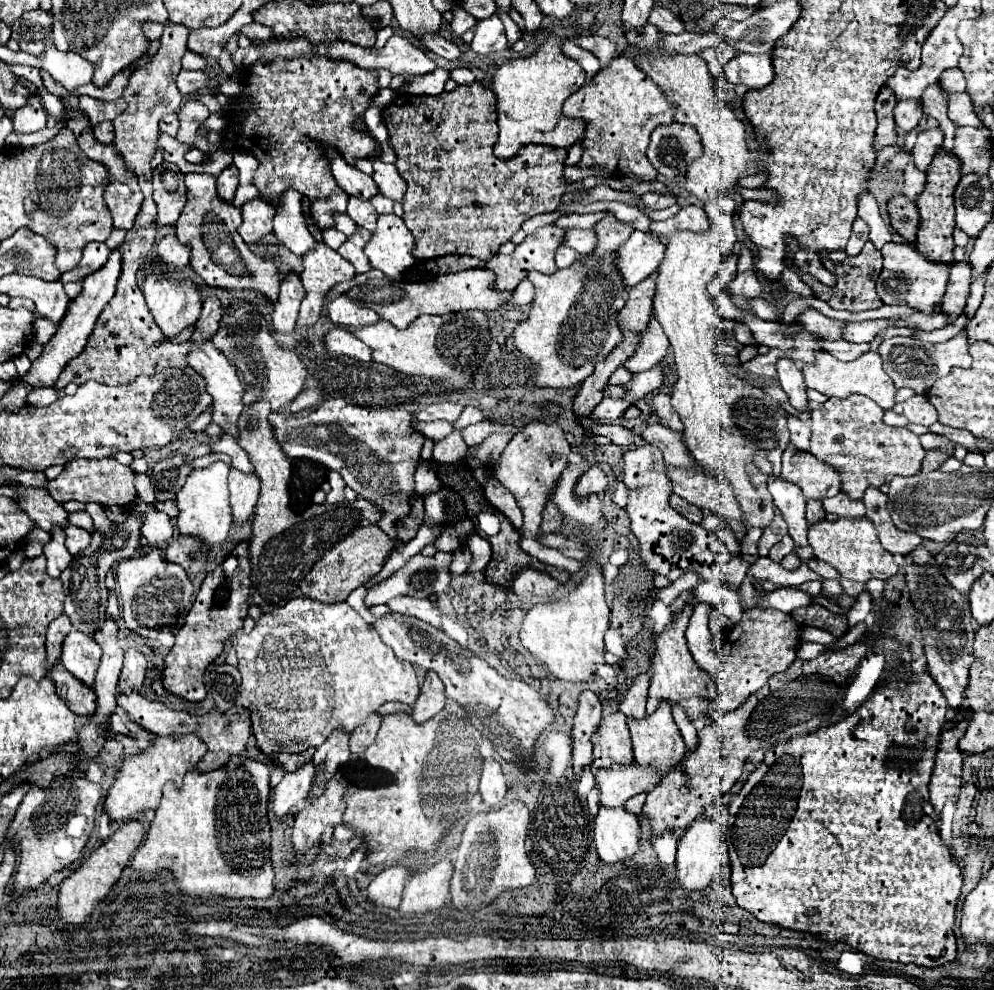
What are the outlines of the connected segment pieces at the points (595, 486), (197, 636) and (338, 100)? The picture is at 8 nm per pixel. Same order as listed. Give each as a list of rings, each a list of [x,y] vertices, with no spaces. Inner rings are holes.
[[[590,467],[576,483],[574,495],[588,497],[590,493],[602,493],[606,489],[606,475],[600,467]]]
[[[240,543],[234,547],[232,555],[238,559],[238,567],[232,575],[218,575],[218,567],[214,573],[208,573],[196,601],[186,617],[184,627],[178,631],[176,643],[164,659],[162,685],[170,695],[182,697],[184,701],[202,701],[206,697],[204,689],[204,671],[210,663],[218,659],[224,651],[226,641],[242,629],[242,621],[248,615],[248,595],[250,595],[250,553],[248,543]]]
[[[302,53],[294,59],[276,57],[274,61],[256,61],[254,65],[248,65],[246,69],[238,71],[242,75],[244,93],[234,97],[238,105],[230,105],[222,111],[226,119],[226,127],[222,129],[222,143],[232,143],[236,149],[250,151],[258,159],[258,169],[254,173],[252,183],[256,185],[260,199],[268,201],[270,205],[278,207],[280,197],[288,189],[296,189],[300,195],[308,197],[310,201],[310,215],[318,229],[330,229],[334,227],[334,213],[346,213],[348,205],[348,193],[344,189],[338,189],[332,173],[330,163],[326,161],[326,155],[322,155],[322,145],[334,145],[338,153],[346,157],[352,165],[356,165],[358,159],[368,159],[380,155],[376,141],[370,133],[354,133],[354,121],[358,117],[364,117],[364,111],[370,107],[372,97],[380,91],[378,87],[378,71],[366,71],[358,69],[350,61],[342,59],[330,59],[322,57],[318,53]],[[240,103],[250,103],[248,109],[240,109]]]

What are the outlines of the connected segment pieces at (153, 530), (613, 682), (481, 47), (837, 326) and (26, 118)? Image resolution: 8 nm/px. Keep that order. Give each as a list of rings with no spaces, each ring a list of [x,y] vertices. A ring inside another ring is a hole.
[[[136,499],[130,507],[130,511],[134,515],[144,517],[144,525],[142,525],[142,535],[146,537],[150,547],[158,547],[162,543],[168,543],[174,535],[174,527],[172,521],[166,513],[156,511],[150,503],[144,503],[140,499]]]
[[[598,665],[598,677],[602,677],[610,687],[616,687],[618,685],[616,671],[610,665]]]
[[[492,15],[484,21],[478,21],[478,25],[474,27],[474,39],[472,39],[470,47],[472,47],[472,51],[482,53],[482,55],[508,49],[508,41],[504,37],[502,21],[498,15]]]
[[[810,309],[810,311],[802,313],[802,315],[800,315],[800,321],[802,321],[804,329],[814,331],[814,333],[830,339],[830,341],[836,341],[836,339],[842,337],[840,329],[842,329],[844,323],[842,323],[842,321],[834,321],[834,319],[828,319],[828,317],[824,317],[822,313],[818,313],[816,309]]]
[[[30,95],[28,105],[14,111],[12,123],[14,123],[14,131],[20,133],[20,135],[44,129],[46,127],[46,111],[44,111],[44,107],[40,103],[40,97]]]

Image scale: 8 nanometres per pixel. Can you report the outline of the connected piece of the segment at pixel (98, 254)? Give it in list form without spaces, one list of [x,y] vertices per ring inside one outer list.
[[[92,243],[92,245],[88,245],[88,247],[84,249],[82,261],[80,261],[74,269],[66,271],[66,273],[60,277],[60,281],[62,281],[62,283],[82,281],[86,275],[90,275],[90,273],[102,269],[104,263],[108,261],[108,257],[110,257],[110,249],[108,249],[104,243]]]

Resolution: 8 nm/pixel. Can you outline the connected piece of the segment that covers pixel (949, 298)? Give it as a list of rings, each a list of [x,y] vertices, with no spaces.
[[[954,263],[950,267],[950,279],[948,279],[948,287],[940,309],[950,317],[950,323],[954,323],[958,315],[962,315],[968,299],[968,291],[970,291],[970,265]]]

